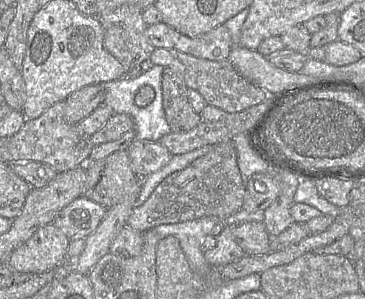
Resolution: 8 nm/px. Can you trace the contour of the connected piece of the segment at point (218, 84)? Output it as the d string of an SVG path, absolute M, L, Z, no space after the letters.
M155 48L148 61L154 65L169 67L176 71L189 89L199 92L207 105L231 114L241 112L262 103L268 93L240 75L228 60L212 61L197 58L175 49Z

